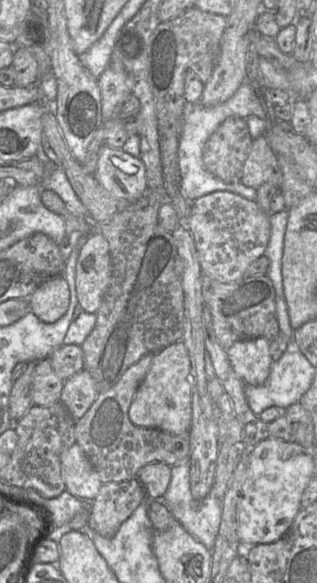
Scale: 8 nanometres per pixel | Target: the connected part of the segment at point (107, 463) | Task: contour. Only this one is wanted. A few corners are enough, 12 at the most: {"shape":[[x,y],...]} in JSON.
{"shape":[[155,353],[75,421],[102,484],[190,457],[190,431],[137,426],[130,405]]}

